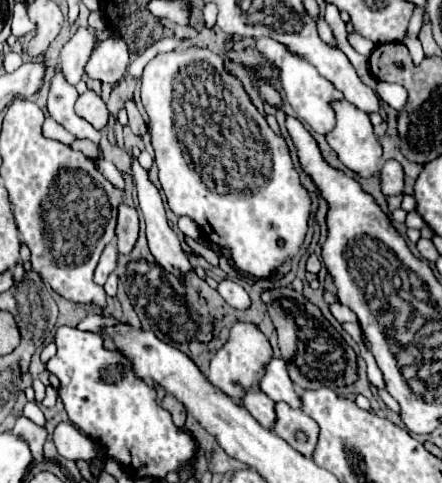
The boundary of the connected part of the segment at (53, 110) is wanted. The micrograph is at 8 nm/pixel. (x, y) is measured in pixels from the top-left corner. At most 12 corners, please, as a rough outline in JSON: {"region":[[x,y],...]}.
{"region":[[57,69],[47,111],[75,139],[99,143],[101,133],[73,105],[77,91]]}

